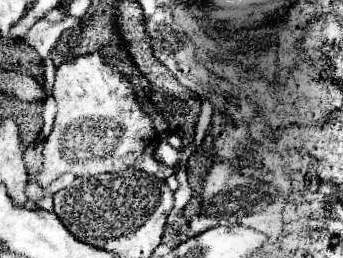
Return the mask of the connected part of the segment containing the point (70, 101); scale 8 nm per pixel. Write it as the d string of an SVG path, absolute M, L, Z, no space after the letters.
M102 50L60 64L52 96L56 98L58 114L50 136L44 140L44 168L36 176L40 186L48 186L66 172L76 176L96 176L100 172L122 172L134 168L162 180L174 174L174 168L156 158L160 136L152 118L144 112L130 78L116 66L108 64Z

